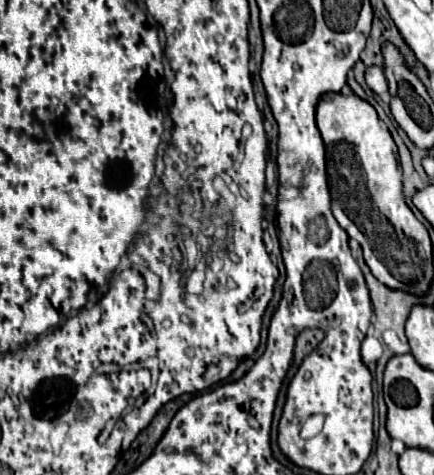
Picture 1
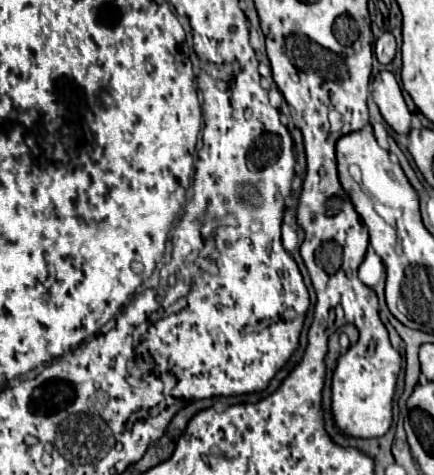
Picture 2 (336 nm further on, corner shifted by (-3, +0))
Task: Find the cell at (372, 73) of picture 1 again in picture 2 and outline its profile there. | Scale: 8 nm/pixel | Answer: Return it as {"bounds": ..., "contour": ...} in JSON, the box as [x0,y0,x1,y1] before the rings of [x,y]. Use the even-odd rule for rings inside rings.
{"bounds":[370,71,410,133],"contour":[[[380,71],[372,77],[370,89],[372,89],[372,97],[374,97],[384,121],[396,133],[408,133],[410,131],[410,111],[404,103],[396,77],[390,71]]]}

